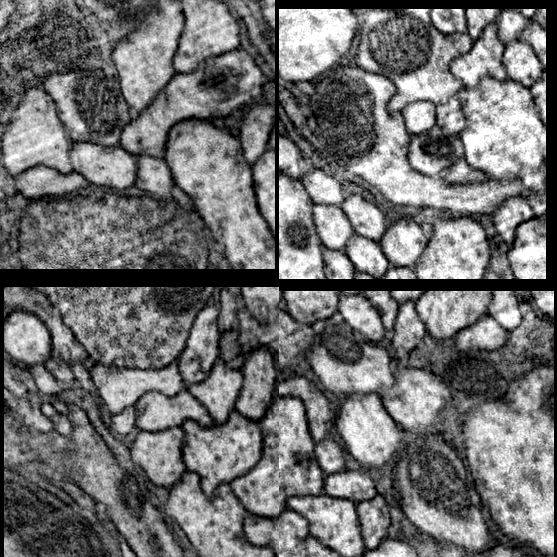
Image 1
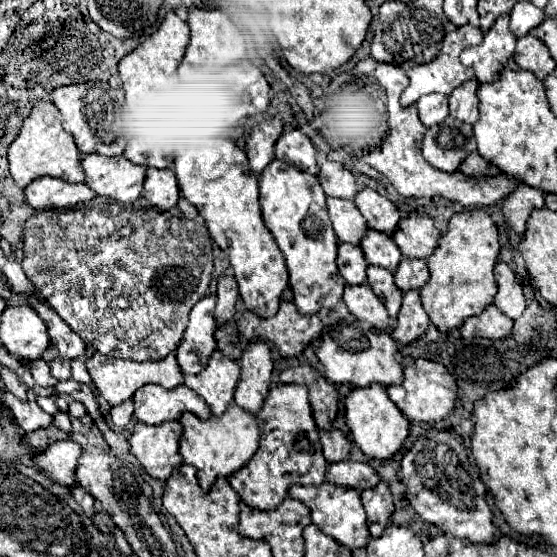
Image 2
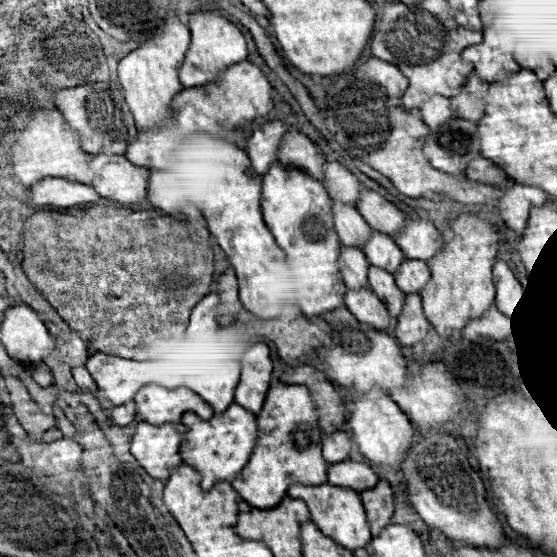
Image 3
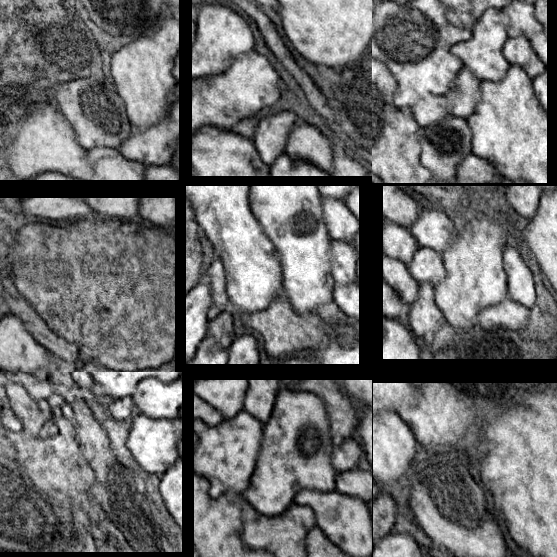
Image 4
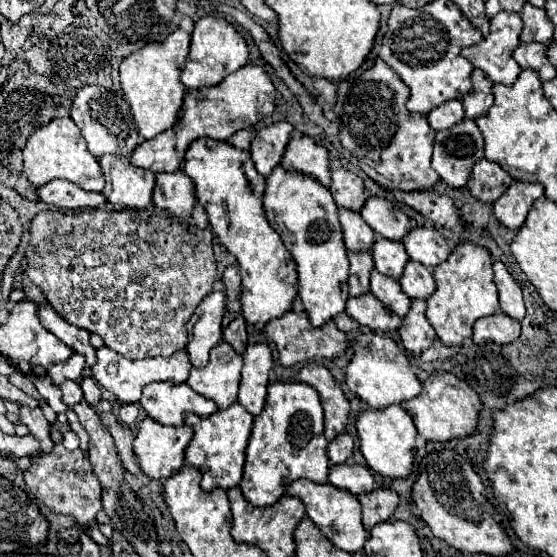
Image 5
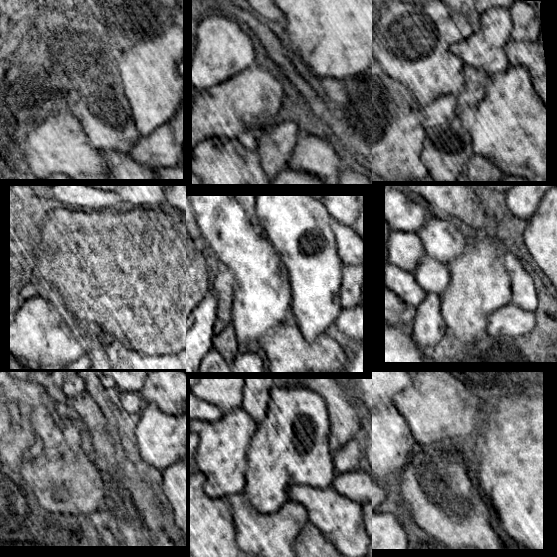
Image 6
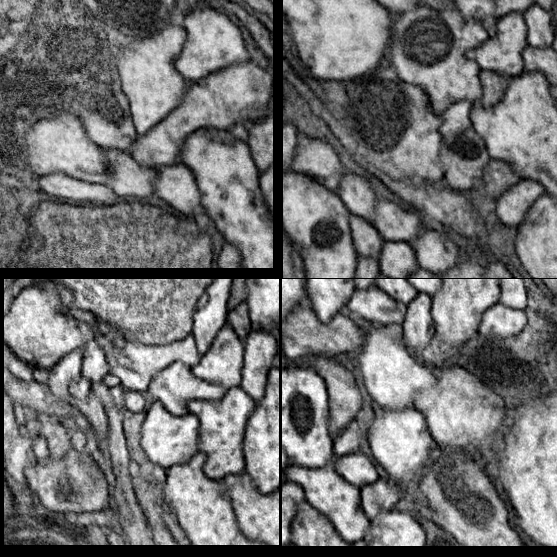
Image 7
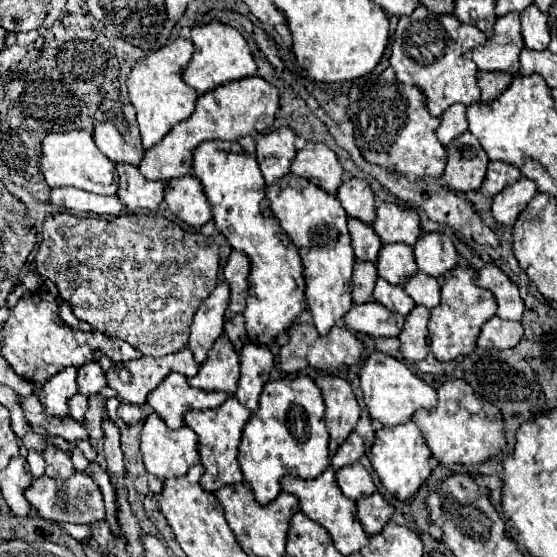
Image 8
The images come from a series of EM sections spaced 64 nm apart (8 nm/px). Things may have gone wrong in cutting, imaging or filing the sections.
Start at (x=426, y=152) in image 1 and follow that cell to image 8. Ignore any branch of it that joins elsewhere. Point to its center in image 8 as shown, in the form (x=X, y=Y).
(x=467, y=162)

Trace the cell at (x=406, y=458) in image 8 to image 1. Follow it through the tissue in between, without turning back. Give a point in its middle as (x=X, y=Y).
(x=370, y=435)

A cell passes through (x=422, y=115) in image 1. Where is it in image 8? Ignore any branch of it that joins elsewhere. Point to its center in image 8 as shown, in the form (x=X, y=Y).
(x=453, y=121)

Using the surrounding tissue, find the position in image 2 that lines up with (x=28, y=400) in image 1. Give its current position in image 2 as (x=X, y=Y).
(x=24, y=392)

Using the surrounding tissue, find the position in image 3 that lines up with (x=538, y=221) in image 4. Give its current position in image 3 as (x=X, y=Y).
(x=527, y=234)

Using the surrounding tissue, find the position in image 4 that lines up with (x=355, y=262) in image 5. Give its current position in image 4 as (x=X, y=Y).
(x=342, y=254)

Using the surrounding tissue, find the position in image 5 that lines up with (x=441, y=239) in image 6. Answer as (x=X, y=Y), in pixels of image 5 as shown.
(x=428, y=249)

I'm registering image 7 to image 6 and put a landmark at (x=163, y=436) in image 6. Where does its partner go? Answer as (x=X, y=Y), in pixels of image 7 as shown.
(x=167, y=436)

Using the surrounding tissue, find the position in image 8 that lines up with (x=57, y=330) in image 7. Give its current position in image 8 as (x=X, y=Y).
(x=53, y=342)

